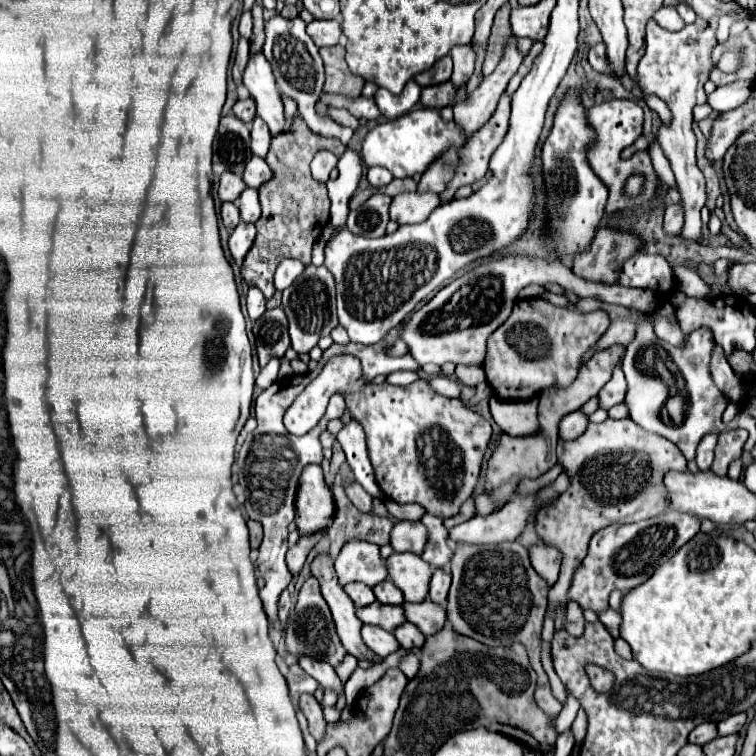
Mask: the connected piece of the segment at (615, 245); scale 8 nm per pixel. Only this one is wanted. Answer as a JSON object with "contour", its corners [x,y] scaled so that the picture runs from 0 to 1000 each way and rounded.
{"contour":[[[792,303],[779,332],[758,343],[758,361],[795,374],[813,374],[824,345],[845,332],[845,316],[832,308]]]}

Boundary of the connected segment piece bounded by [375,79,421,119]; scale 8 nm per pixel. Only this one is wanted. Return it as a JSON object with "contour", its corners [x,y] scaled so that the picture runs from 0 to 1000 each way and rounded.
{"contour":[[[544,104],[544,107],[538,107],[530,126],[520,126],[512,118],[501,118],[496,123],[496,136],[499,136],[504,152],[509,152],[512,157],[525,157],[525,155],[536,152],[538,147],[544,147],[544,142],[552,139],[554,123],[557,123],[557,115]]]}

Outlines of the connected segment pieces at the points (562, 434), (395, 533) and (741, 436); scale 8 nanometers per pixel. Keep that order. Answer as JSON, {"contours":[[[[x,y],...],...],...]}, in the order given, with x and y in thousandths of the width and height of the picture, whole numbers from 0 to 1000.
{"contours":[[[[758,544],[747,549],[739,560],[739,581],[758,583],[758,578],[766,578],[776,567],[776,552],[769,544]]],[[[525,689],[517,702],[517,724],[520,729],[546,729],[552,734],[560,731],[565,718],[565,700],[557,689]]],[[[972,567],[972,570],[956,570],[951,575],[951,586],[946,591],[946,610],[940,623],[946,628],[962,628],[962,618],[970,607],[980,604],[983,589],[988,583],[988,570],[985,567]]]]}

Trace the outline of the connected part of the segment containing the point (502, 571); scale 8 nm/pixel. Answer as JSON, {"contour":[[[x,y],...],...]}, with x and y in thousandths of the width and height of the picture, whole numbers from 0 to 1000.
{"contour":[[[684,716],[663,721],[604,721],[597,739],[597,758],[599,774],[594,782],[591,819],[597,821],[599,835],[626,843],[647,856],[673,856],[681,848],[692,851],[713,896],[708,927],[724,946],[734,948],[745,933],[731,922],[713,869],[716,832],[729,774],[702,750],[697,726]]]}

